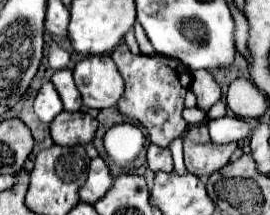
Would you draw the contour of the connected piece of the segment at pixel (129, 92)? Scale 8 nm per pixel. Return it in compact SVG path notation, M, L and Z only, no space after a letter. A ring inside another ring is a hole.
M121 43L119 47L115 47L115 51L111 53L111 59L115 61L125 81L125 93L117 103L119 113L143 125L149 131L151 143L159 147L169 147L169 143L177 135L187 131L187 123L181 117L181 111L183 111L185 93L191 83L189 69L183 67L183 63L179 63L177 59L167 59L163 55L153 55L153 57L133 55L127 43Z

